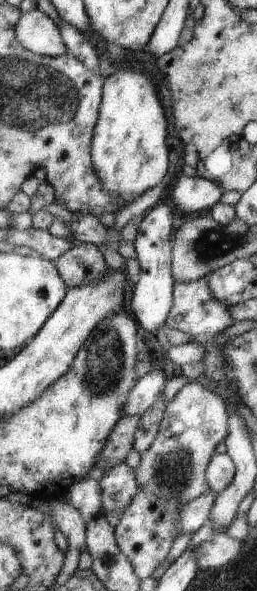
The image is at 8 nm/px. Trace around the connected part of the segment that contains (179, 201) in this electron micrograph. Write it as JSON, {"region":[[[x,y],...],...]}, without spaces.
{"region":[[[182,176],[172,194],[173,206],[186,213],[208,213],[216,205],[225,191],[216,182],[201,178]]]}

